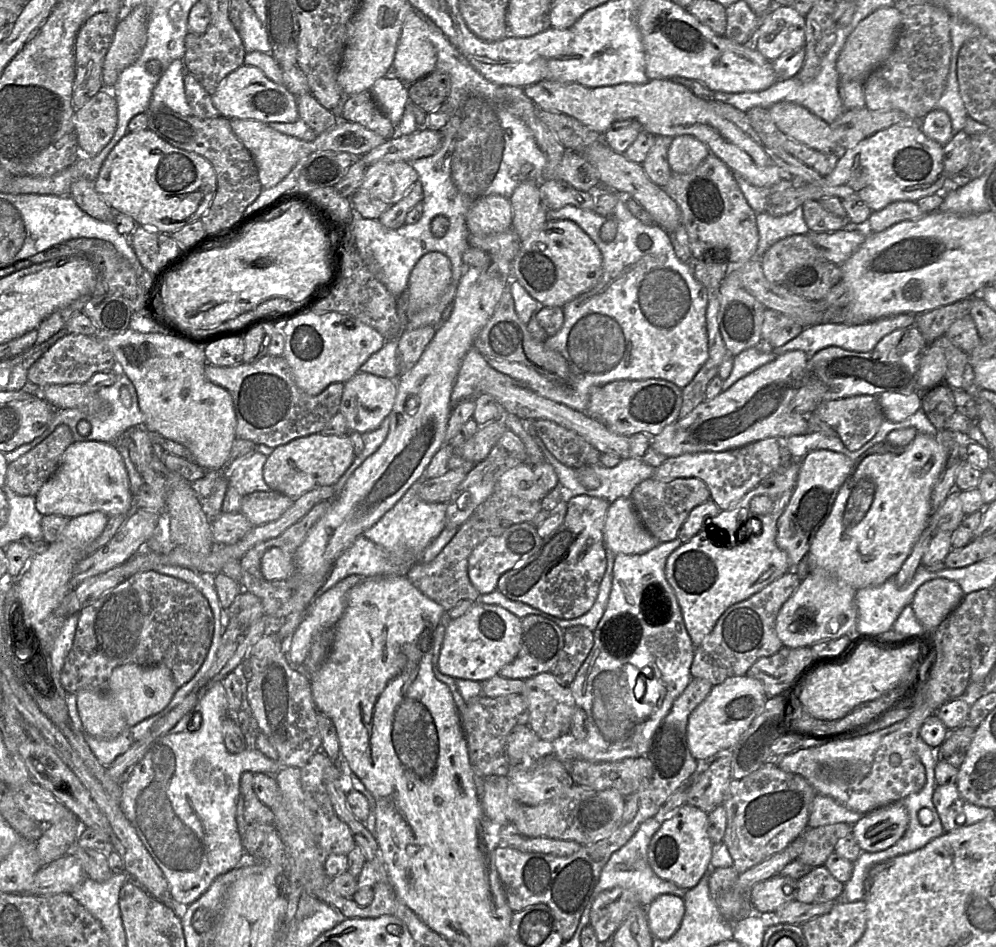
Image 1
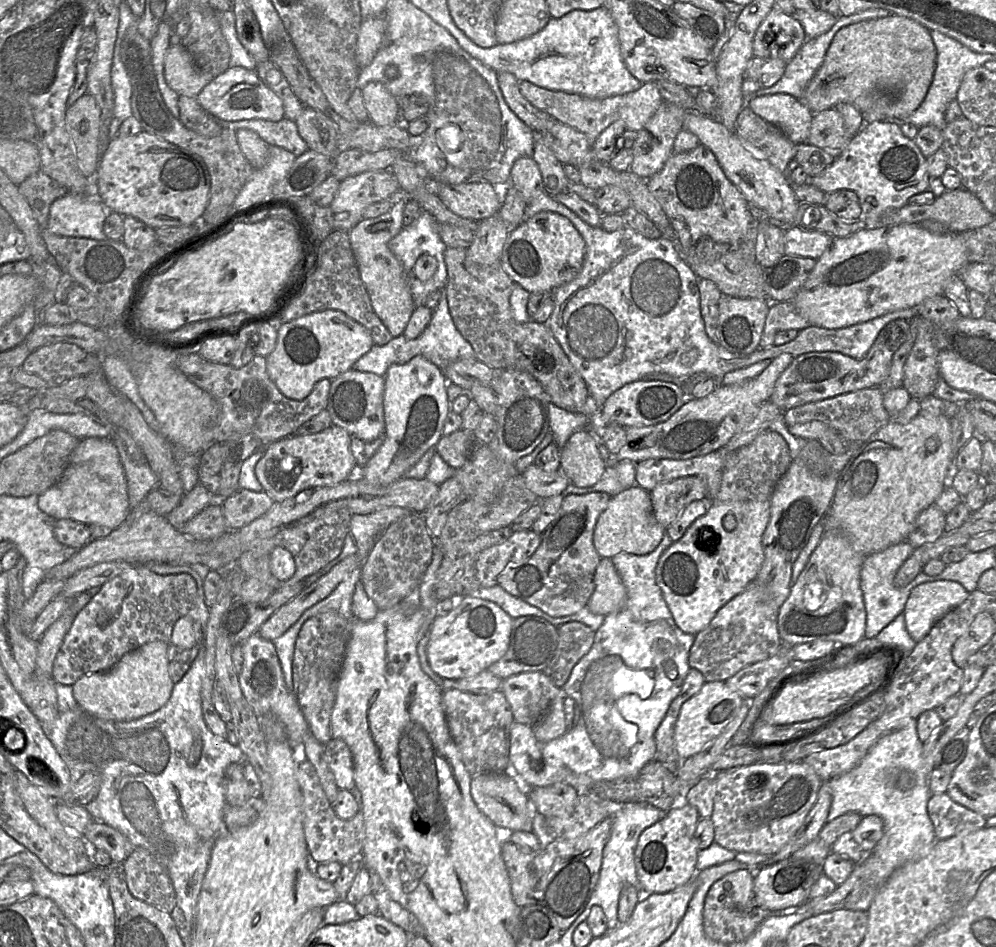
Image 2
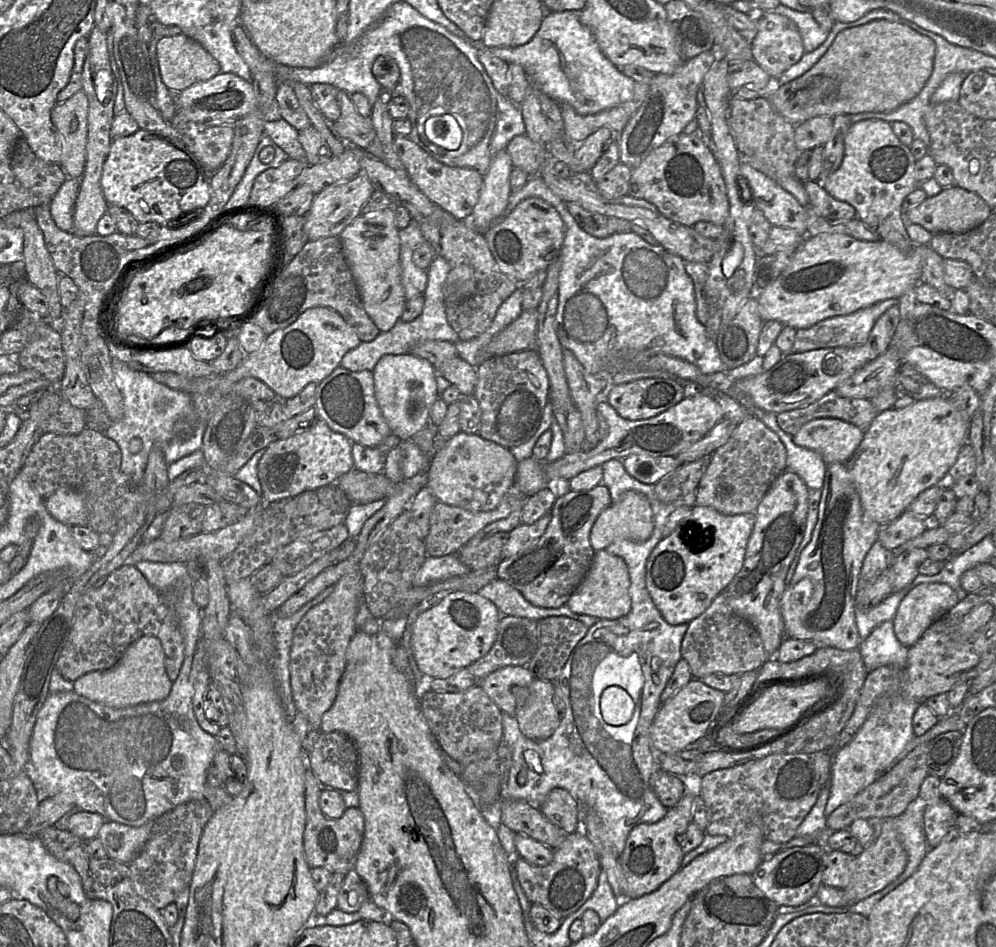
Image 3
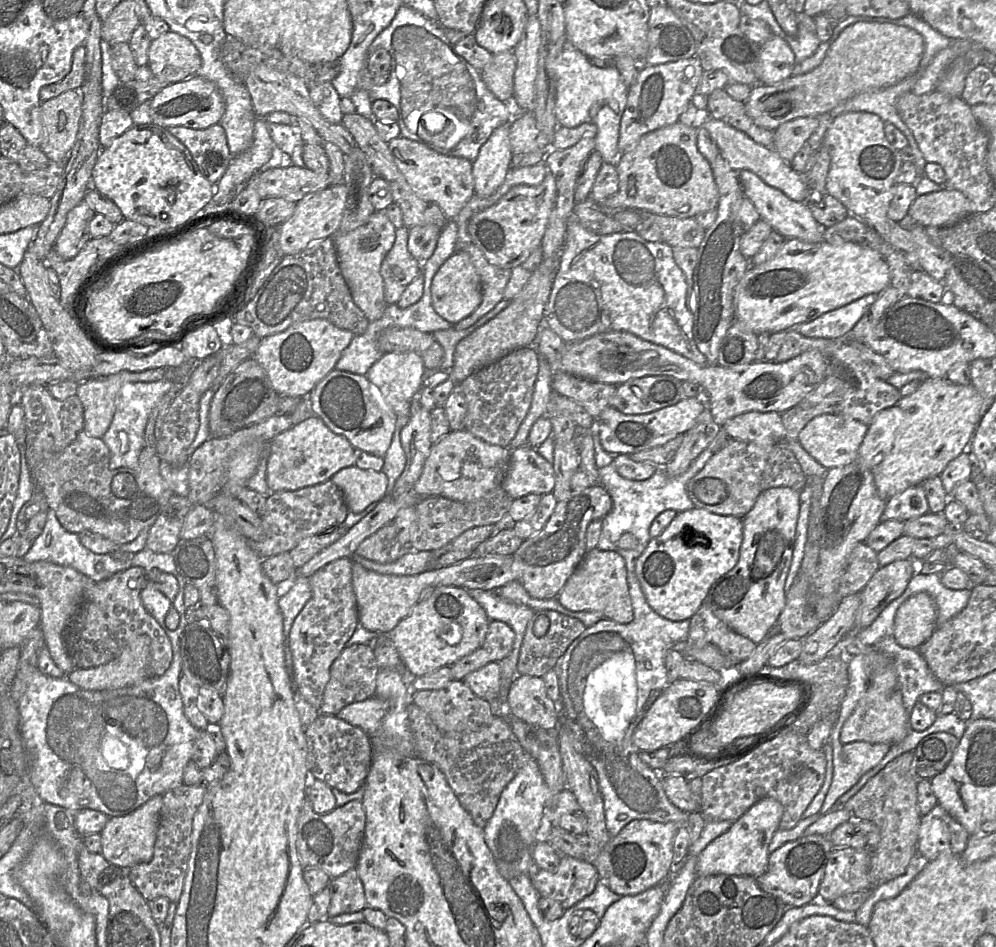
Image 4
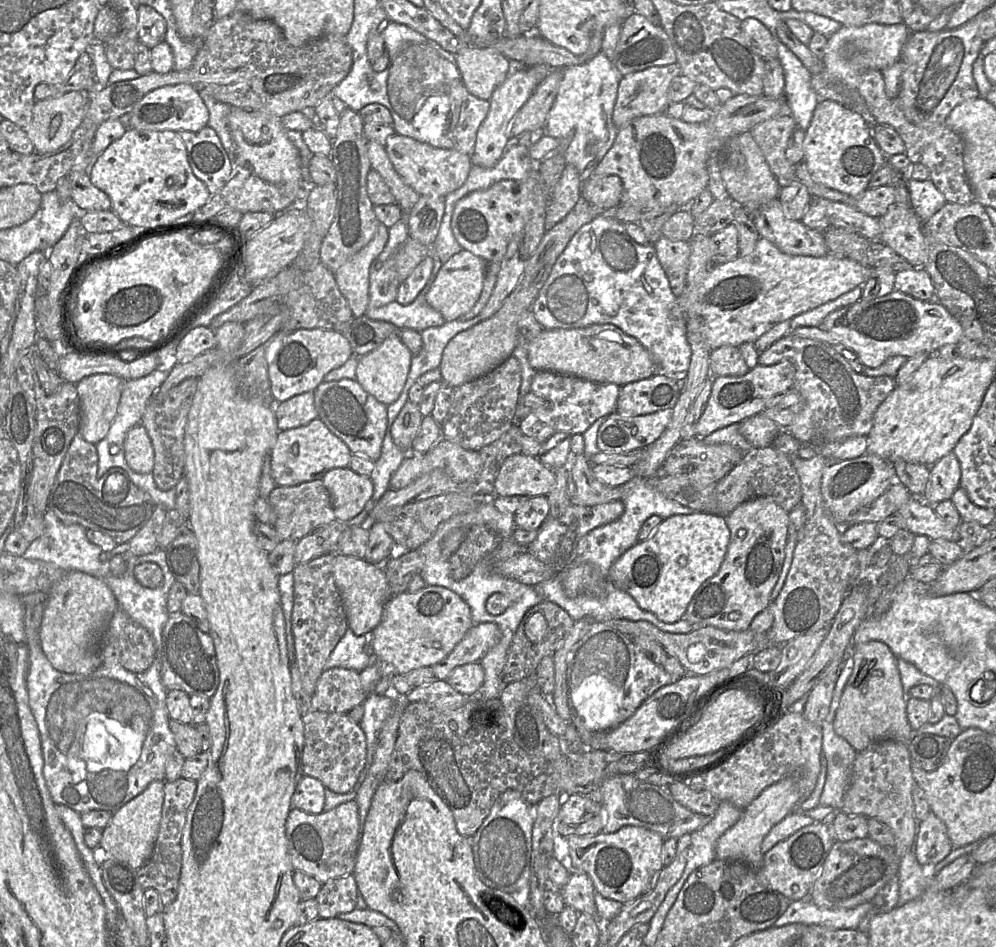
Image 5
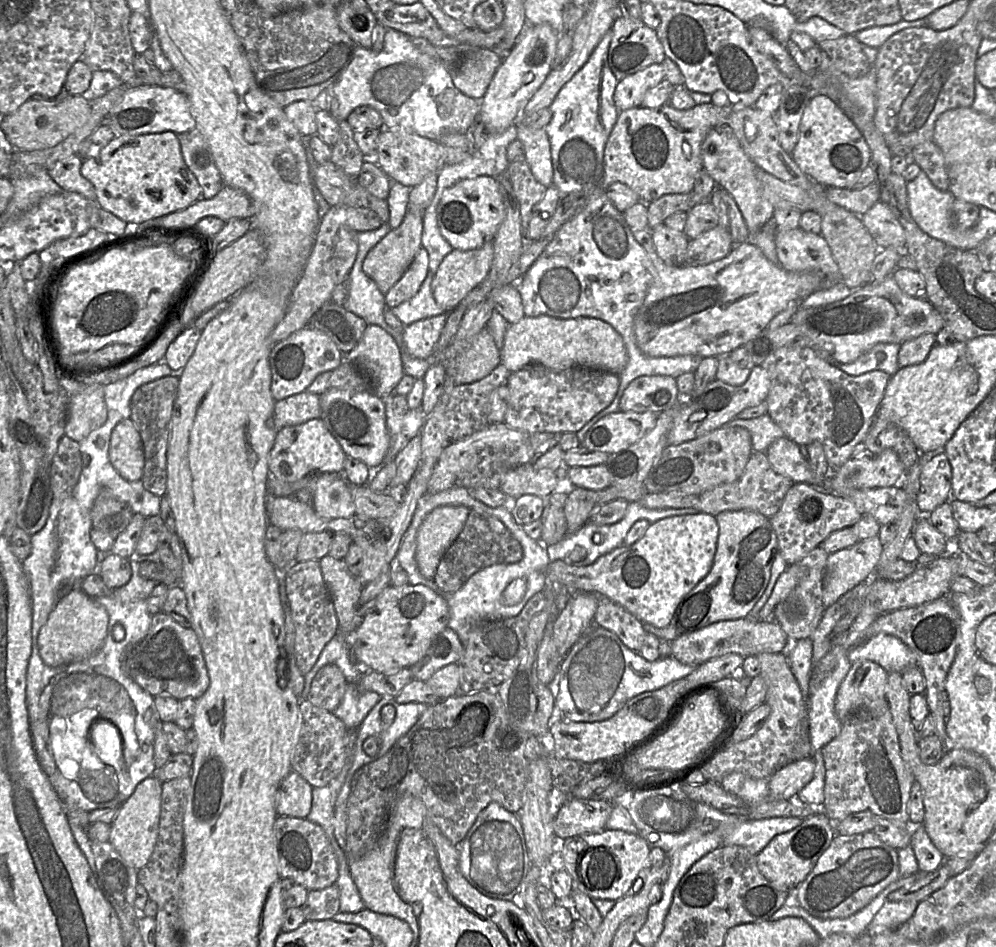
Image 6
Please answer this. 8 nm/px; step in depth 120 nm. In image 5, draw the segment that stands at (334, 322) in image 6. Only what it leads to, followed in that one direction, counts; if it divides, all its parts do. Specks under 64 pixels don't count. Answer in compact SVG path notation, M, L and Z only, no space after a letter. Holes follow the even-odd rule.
M367 316L354 317L341 331L348 340L352 354L363 356L377 348L386 338L399 335L400 329L392 323L372 320Z

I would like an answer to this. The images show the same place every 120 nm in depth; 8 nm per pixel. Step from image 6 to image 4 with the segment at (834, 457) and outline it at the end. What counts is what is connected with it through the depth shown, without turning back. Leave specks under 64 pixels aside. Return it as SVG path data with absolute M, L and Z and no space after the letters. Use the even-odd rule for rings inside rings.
M790 329L773 362L785 362L811 350L817 350L825 356L827 361L826 378L836 380L841 388L841 401L838 403L840 414L831 415L843 415L869 425L879 412L892 407L900 400L899 390L887 381L878 378L859 357L858 350L850 343L824 338L809 338Z

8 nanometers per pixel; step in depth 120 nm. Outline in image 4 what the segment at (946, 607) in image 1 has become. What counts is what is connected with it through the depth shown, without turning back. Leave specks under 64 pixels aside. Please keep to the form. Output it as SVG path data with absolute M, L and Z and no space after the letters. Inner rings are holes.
M921 592L909 597L897 610L893 636L900 646L919 649L936 627L936 603L929 594Z

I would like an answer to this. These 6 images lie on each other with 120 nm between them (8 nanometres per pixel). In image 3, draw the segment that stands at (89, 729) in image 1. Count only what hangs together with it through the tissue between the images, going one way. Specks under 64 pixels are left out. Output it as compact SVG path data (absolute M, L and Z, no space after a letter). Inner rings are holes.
M143 635L125 650L118 663L106 670L88 672L74 682L74 691L89 700L110 706L129 707L165 699L172 687L165 668L165 654L160 640Z

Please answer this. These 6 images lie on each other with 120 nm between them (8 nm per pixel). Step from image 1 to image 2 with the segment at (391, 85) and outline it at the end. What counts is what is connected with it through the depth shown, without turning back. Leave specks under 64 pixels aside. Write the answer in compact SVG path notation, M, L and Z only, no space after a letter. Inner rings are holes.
M369 82L362 89L369 120L377 126L393 125L400 115L398 99L381 82Z

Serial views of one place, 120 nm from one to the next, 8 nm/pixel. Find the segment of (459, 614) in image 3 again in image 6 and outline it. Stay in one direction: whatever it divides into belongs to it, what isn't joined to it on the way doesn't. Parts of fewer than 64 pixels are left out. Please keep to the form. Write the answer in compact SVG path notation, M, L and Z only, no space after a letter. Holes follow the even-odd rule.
M424 585L388 586L377 597L355 631L346 641L359 664L377 672L409 668L427 652L432 640L448 626L447 601Z

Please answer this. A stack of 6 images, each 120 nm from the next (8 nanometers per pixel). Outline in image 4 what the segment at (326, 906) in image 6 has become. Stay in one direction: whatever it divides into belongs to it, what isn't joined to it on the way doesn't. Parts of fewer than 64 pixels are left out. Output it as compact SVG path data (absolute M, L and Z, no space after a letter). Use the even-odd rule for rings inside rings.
M356 869L331 879L328 917L362 911L367 907L364 887Z

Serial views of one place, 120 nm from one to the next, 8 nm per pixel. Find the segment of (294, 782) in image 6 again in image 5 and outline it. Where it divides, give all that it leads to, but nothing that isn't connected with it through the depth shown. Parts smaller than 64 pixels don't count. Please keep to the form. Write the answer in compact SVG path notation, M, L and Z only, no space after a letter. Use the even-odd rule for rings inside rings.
M302 775L291 797L291 809L300 809L310 814L324 810L325 787L317 779Z

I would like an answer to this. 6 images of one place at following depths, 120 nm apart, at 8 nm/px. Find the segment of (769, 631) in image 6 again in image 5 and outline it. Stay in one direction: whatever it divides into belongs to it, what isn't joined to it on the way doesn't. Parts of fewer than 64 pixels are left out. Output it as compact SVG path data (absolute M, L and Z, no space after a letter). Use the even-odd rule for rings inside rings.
M615 620L612 626L626 636L646 636L658 642L673 657L678 659L687 674L705 675L724 669L747 655L754 655L773 645L767 633L756 633L751 629L745 631L726 631L713 626L694 628L688 634L673 634L661 631L646 621Z

